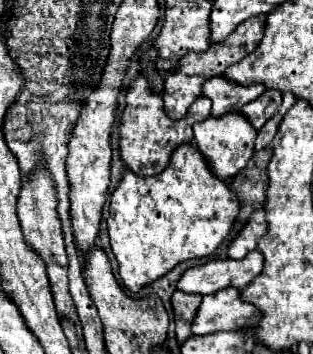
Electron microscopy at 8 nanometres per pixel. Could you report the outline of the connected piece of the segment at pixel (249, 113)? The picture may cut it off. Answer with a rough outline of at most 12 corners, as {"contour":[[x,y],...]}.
{"contour":[[263,93],[247,103],[241,113],[255,129],[277,113],[281,95]]}

